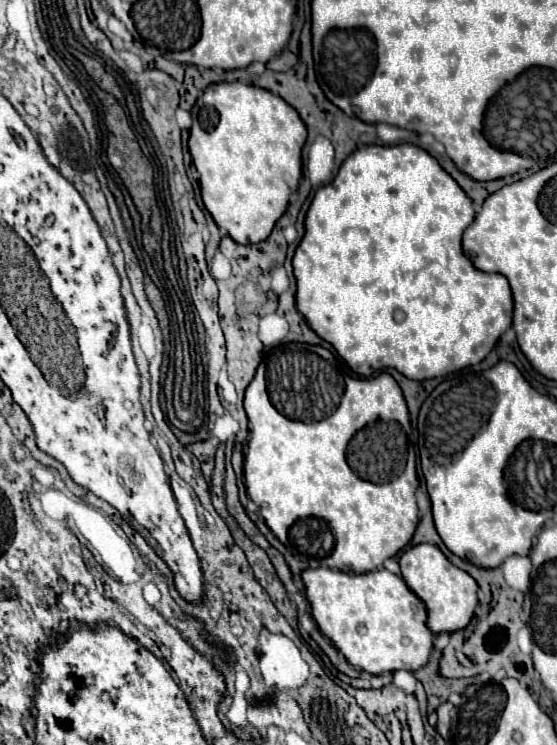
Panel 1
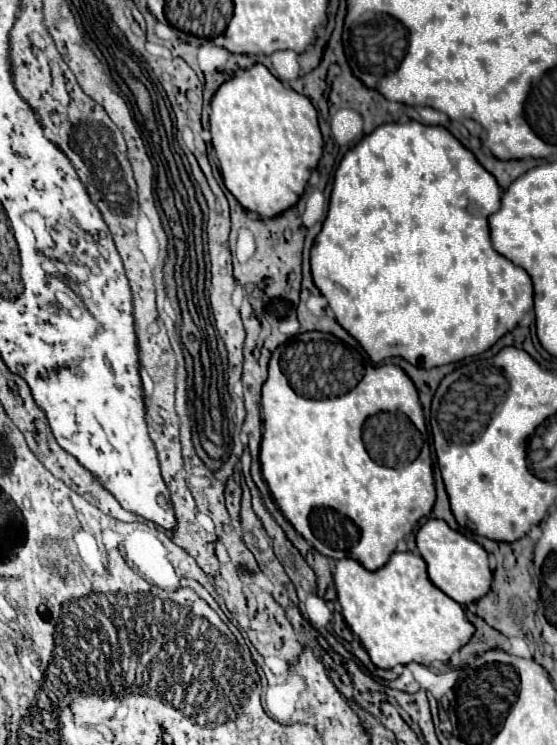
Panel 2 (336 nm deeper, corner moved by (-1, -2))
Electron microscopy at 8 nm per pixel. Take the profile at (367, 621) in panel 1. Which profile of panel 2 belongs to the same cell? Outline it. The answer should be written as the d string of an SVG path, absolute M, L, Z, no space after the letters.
M395 551L377 571L365 569L355 559L341 559L333 579L347 625L359 635L371 661L381 669L407 663L447 663L475 633L475 625L467 619L465 607L431 583L423 557L411 551Z

